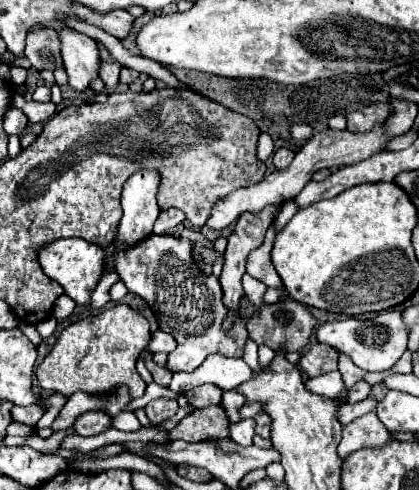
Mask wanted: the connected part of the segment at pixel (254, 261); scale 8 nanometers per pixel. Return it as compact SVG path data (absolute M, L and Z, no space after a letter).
M271 221L271 229L267 229L267 237L263 241L263 247L261 249L255 249L253 253L249 253L247 257L247 263L245 263L245 269L247 273L265 283L267 287L283 287L281 283L281 277L277 275L273 263L271 263L271 249L273 249L273 239L275 239L277 231L275 231L275 223Z

